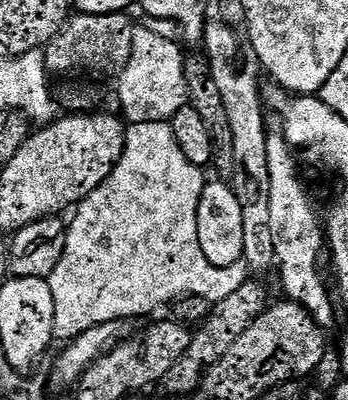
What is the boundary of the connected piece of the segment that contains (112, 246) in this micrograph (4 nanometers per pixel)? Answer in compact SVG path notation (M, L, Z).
M141 122L140 124L132 124L127 128L125 146L117 166L109 174L109 178L105 178L105 182L101 182L101 186L97 186L97 190L93 190L93 194L86 196L74 209L75 217L69 220L67 224L65 254L61 254L61 262L57 262L57 270L53 270L53 274L49 278L53 290L53 302L55 303L53 306L53 334L56 341L70 342L75 337L85 334L85 330L105 322L130 321L131 316L147 316L150 312L157 311L162 304L167 304L170 300L179 300L182 296L196 296L199 300L218 302L228 298L229 294L236 293L241 286L248 282L249 273L246 264L240 262L218 268L213 266L201 252L201 244L198 242L198 234L195 231L195 214L197 194L203 191L205 185L203 175L204 173L196 164L191 164L189 158L185 158L185 154L181 154L181 146L177 146L177 138L173 138L170 123Z

